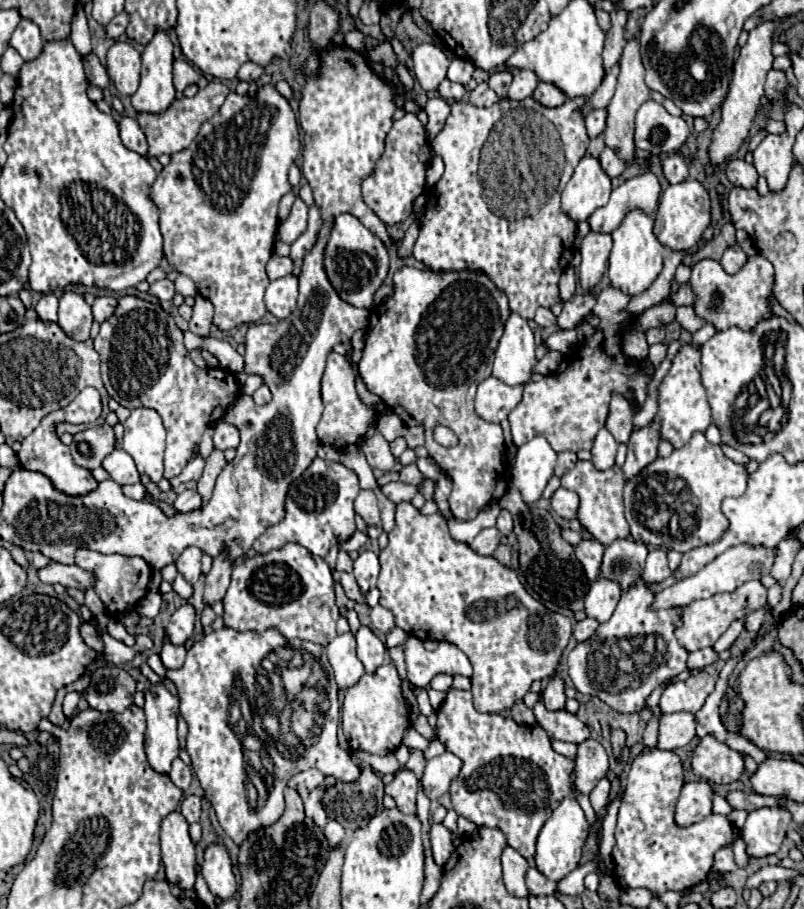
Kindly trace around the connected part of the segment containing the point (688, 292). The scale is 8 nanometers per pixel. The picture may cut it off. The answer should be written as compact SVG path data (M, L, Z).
M682 284L680 290L670 296L670 300L676 304L676 306L694 306L694 294L692 294L692 288L690 284Z

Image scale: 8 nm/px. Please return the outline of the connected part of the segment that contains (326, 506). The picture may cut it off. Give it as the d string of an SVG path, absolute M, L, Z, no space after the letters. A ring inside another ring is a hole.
M314 458L314 462L306 468L306 472L296 482L292 482L288 490L286 518L266 528L266 532L254 542L254 550L258 554L266 554L268 550L284 546L284 542L296 542L308 548L312 554L326 558L332 546L346 542L356 532L356 522L354 522L356 514L352 502L358 492L360 486L354 470L346 468L340 462Z

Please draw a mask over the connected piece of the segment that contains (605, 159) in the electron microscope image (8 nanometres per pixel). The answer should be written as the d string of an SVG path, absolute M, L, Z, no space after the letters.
M604 148L604 150L600 152L598 160L600 160L602 170L604 170L610 178L620 176L620 174L624 172L624 168L626 168L626 162L622 162L622 160L620 160L620 158L610 150L610 148Z

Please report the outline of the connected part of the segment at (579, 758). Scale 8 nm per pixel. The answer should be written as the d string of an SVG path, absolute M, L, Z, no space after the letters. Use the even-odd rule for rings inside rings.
M594 738L580 742L574 762L576 762L574 788L580 794L590 794L592 788L598 784L598 780L604 778L608 772L608 756L604 754L604 746Z

